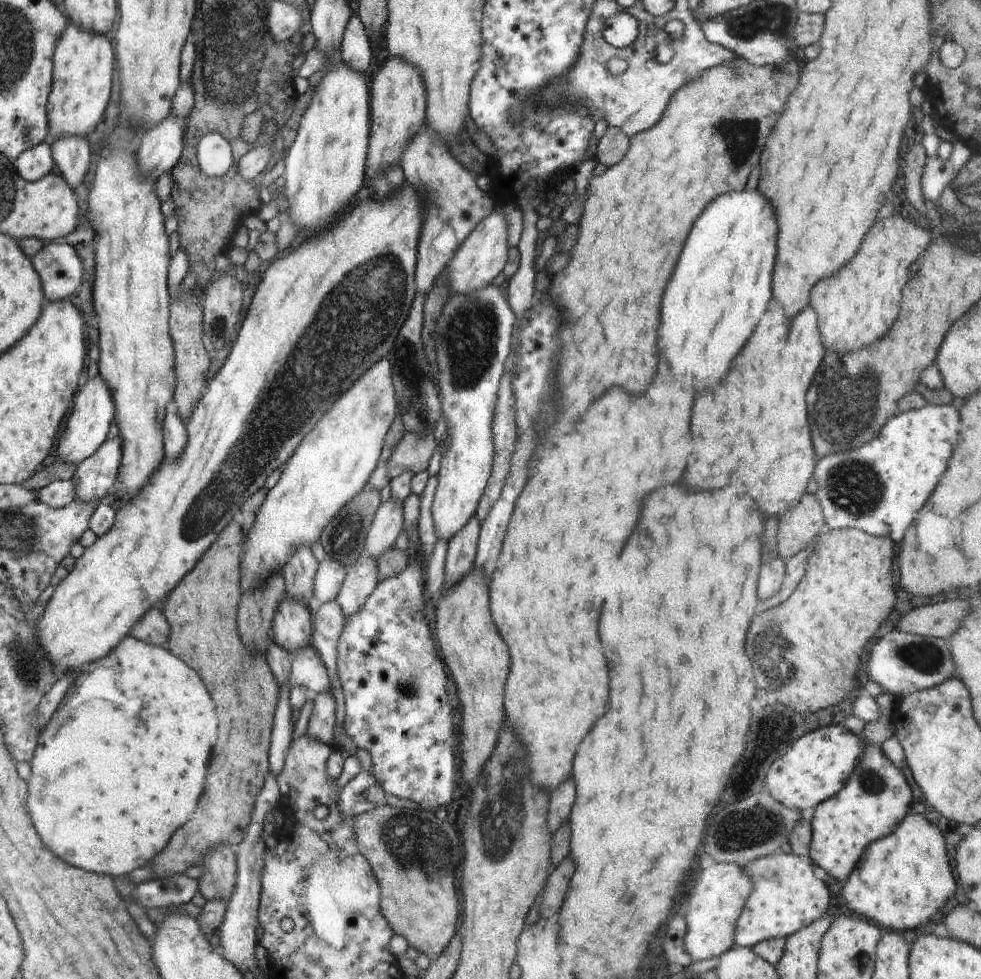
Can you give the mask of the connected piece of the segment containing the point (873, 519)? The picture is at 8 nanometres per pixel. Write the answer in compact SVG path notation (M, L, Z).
M926 405L919 409L904 411L889 418L880 432L862 448L834 453L818 460L813 470L818 483L815 498L825 516L826 529L851 528L864 530L872 536L888 536L900 542L908 526L916 520L916 514L938 484L940 474L948 466L954 444L960 438L962 422L956 408L950 405Z

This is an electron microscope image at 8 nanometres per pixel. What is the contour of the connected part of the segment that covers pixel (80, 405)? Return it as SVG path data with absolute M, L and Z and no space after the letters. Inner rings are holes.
M98 374L96 379L89 378L87 384L76 394L74 410L68 418L66 431L57 448L56 460L69 465L79 465L86 461L106 442L112 420L115 420L114 394L106 380Z

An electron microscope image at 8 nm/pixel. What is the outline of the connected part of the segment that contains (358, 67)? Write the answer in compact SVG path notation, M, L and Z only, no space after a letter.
M351 16L345 26L339 58L346 66L361 75L364 75L372 64L372 46L369 40L362 21L358 16Z

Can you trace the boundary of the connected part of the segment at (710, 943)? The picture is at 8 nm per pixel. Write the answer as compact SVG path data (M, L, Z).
M722 863L702 870L690 902L684 902L682 912L687 926L684 946L694 962L714 958L734 946L736 923L753 889L753 880L743 868Z

